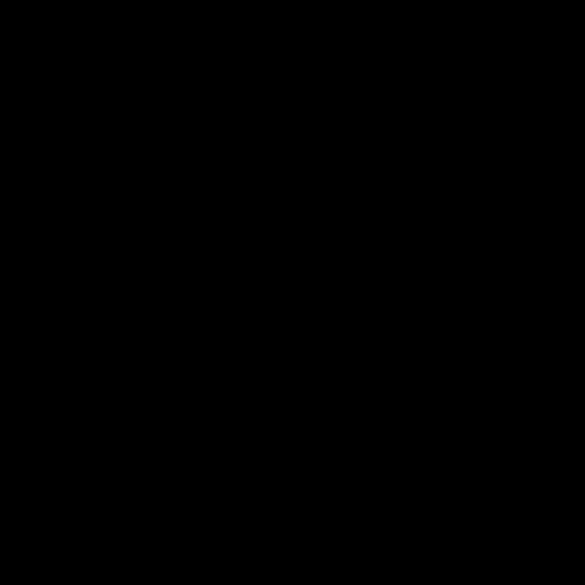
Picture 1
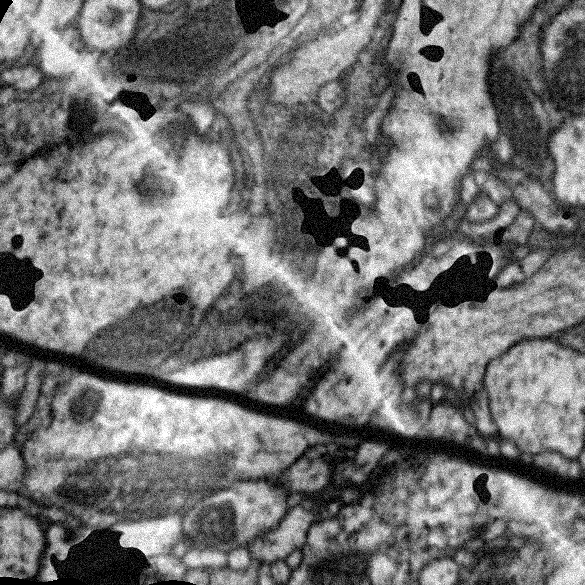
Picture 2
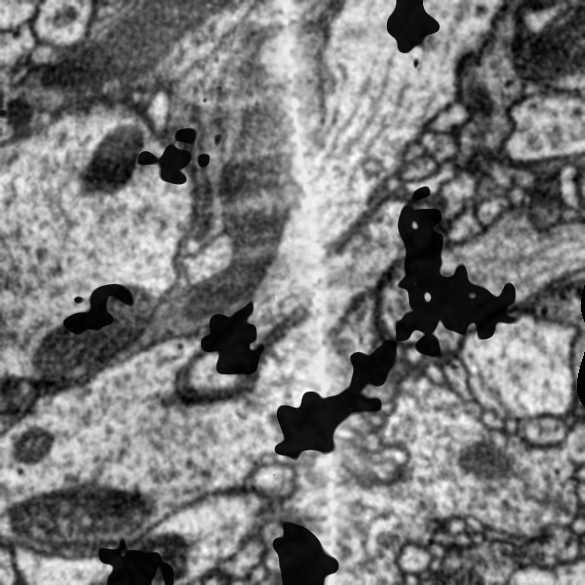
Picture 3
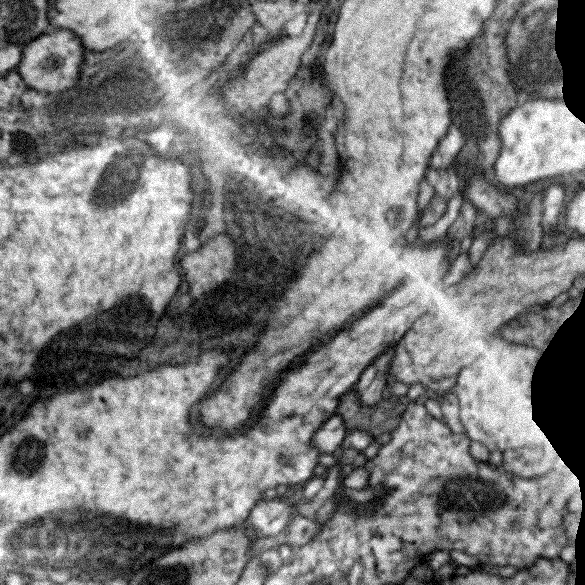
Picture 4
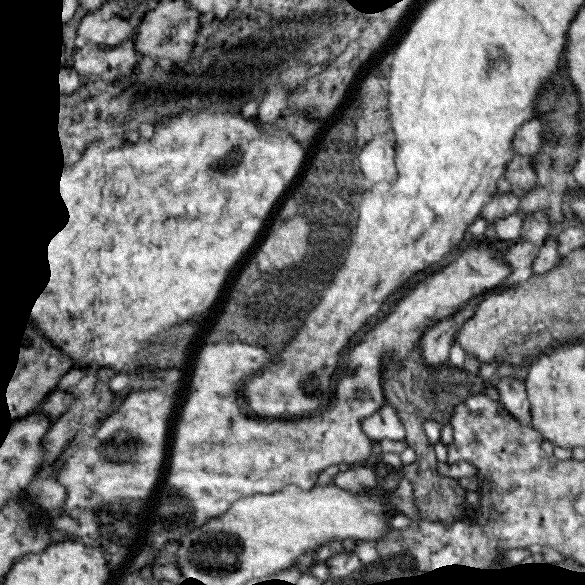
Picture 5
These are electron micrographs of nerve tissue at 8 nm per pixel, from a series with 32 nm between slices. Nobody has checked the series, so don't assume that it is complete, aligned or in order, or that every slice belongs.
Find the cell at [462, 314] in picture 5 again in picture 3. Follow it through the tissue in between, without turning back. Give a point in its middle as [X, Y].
[361, 329]

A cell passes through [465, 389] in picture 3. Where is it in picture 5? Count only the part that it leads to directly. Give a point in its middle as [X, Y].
[513, 393]

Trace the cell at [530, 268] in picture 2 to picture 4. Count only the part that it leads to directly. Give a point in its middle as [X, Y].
[481, 245]

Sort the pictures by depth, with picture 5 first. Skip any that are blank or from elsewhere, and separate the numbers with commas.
5, 3, 4, 2

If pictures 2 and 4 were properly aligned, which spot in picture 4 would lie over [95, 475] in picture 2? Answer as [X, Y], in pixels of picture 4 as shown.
[44, 531]

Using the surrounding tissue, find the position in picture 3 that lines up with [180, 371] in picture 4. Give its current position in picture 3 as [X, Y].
[175, 342]

